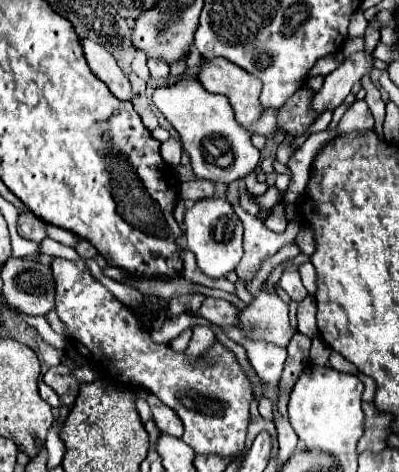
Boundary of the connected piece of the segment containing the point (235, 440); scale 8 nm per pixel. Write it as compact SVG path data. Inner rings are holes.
M54 258L52 262L54 270L54 280L56 280L56 310L58 318L66 326L66 332L70 338L80 342L86 348L96 346L102 350L102 354L112 362L112 366L118 372L120 382L130 382L136 388L144 388L158 396L168 408L172 408L180 420L184 422L184 436L182 440L192 446L194 452L212 452L212 454L224 454L232 456L238 454L244 448L244 438L248 430L248 402L252 402L252 392L250 392L250 382L238 364L236 356L218 340L198 358L186 356L186 352L176 352L168 344L158 344L150 338L148 332L142 330L138 316L132 312L132 308L120 304L92 274L88 268L84 268L80 262L64 260L64 258Z

